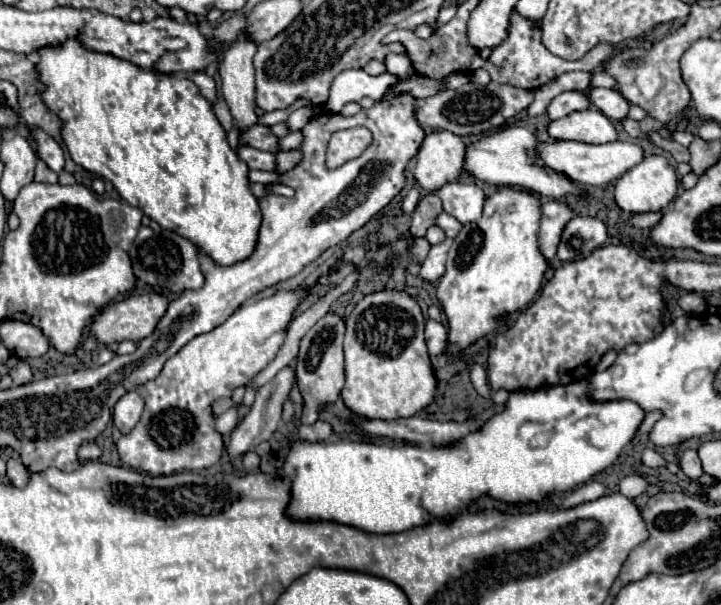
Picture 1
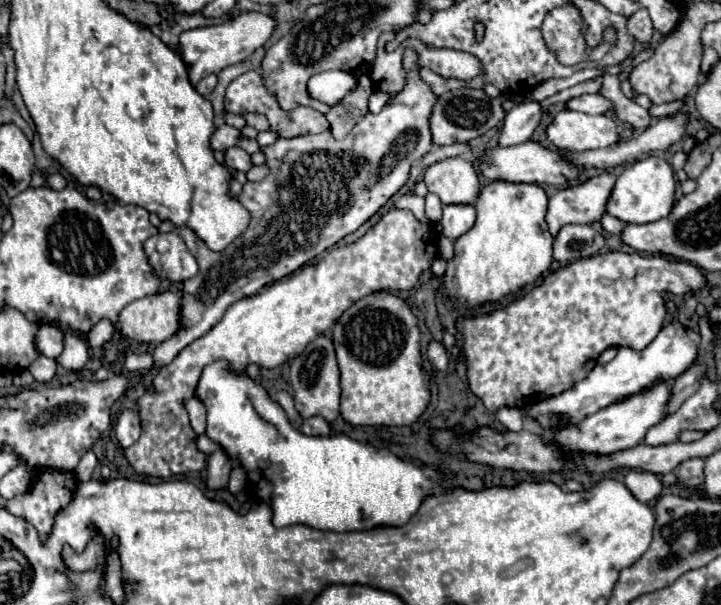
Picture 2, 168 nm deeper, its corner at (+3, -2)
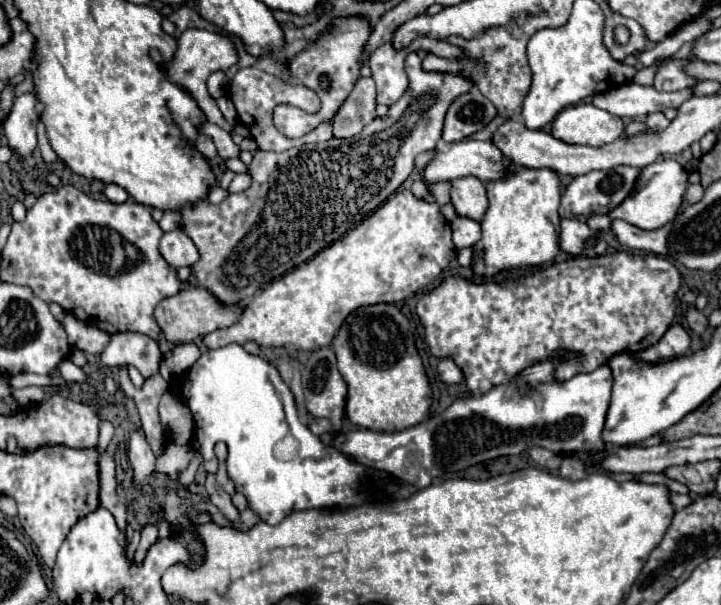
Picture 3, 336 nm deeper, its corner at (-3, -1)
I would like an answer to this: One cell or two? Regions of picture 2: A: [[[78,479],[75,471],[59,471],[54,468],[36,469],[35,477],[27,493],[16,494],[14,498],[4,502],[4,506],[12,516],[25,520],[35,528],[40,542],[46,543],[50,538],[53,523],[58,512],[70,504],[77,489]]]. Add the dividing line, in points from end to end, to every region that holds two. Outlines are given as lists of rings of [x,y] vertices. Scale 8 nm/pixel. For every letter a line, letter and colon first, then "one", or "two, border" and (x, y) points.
A: one

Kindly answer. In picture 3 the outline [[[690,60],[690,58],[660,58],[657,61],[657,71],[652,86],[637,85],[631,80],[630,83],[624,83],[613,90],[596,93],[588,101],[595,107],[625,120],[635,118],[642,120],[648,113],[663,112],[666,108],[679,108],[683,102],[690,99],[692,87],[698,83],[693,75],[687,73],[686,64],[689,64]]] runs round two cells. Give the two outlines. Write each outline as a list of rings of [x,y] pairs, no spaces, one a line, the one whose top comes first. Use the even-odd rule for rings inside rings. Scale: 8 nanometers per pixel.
[[[660,58],[657,61],[657,71],[652,87],[662,92],[681,91],[694,87],[698,81],[686,70],[686,64],[689,64],[690,60],[690,58]]]
[[[624,83],[613,90],[596,93],[589,98],[591,104],[622,119],[643,119],[648,113],[663,112],[666,108],[679,108],[692,96],[692,88],[662,92],[652,86]]]

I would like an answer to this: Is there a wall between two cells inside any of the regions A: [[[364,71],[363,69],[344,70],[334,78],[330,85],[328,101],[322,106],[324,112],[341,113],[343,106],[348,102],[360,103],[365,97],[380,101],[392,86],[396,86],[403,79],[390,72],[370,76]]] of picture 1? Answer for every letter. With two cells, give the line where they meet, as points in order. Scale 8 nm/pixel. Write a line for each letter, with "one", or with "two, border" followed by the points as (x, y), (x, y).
A: one

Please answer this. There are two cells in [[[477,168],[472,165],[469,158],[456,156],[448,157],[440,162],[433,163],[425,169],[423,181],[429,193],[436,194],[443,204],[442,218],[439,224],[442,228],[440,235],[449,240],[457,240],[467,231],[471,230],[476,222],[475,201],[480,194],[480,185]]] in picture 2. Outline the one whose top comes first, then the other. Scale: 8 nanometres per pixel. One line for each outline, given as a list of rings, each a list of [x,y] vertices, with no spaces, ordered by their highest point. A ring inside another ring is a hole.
[[[456,156],[431,164],[422,180],[443,205],[475,205],[480,194],[477,175],[469,158]]]
[[[443,205],[442,218],[438,222],[442,228],[440,235],[452,241],[457,240],[475,225],[475,207],[474,205]]]

